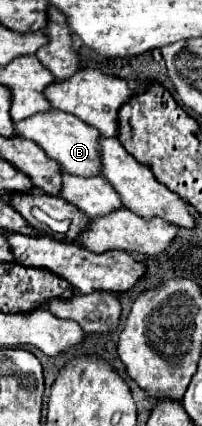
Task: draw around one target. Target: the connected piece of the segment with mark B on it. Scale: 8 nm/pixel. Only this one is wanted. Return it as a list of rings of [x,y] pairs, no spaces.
[[[52,109],[48,113],[34,115],[32,119],[24,119],[24,123],[16,123],[16,133],[36,141],[50,159],[56,159],[62,169],[70,175],[78,177],[96,177],[102,173],[102,163],[100,163],[100,131],[82,119],[62,113],[58,109]]]

